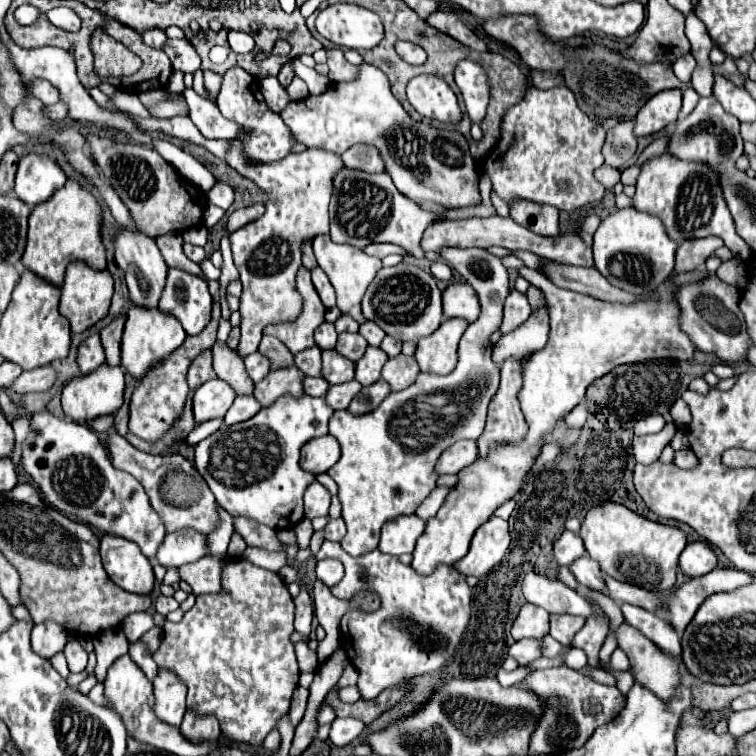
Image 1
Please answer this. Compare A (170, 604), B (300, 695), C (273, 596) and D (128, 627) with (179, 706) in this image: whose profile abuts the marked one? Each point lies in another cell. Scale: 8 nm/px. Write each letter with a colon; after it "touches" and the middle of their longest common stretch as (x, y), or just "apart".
A: apart
B: apart
C: touches (181, 680)
D: apart

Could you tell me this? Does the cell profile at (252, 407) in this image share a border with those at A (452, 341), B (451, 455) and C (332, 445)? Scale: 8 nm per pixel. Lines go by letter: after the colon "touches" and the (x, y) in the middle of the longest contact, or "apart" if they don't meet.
A: apart
B: apart
C: apart

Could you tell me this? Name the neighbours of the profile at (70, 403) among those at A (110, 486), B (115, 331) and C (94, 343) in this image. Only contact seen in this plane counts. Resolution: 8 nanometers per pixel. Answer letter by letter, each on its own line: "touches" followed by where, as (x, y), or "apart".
A: touches (76, 421)
B: touches (112, 366)
C: touches (93, 371)

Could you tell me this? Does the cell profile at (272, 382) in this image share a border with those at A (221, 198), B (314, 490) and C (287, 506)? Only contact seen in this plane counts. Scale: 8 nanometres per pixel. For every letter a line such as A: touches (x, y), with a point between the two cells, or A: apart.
A: apart
B: apart
C: touches (281, 396)

